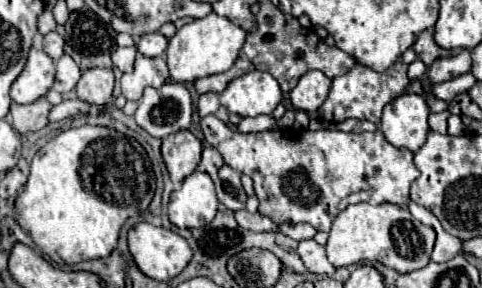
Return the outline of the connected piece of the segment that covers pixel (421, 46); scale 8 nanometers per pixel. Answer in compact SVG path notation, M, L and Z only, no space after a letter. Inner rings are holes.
M433 28L421 32L421 36L415 40L413 44L413 50L417 52L419 60L425 62L425 66L433 64L437 58L447 58L447 56L453 56L451 50L445 50L441 46L437 46L435 38L433 38Z

